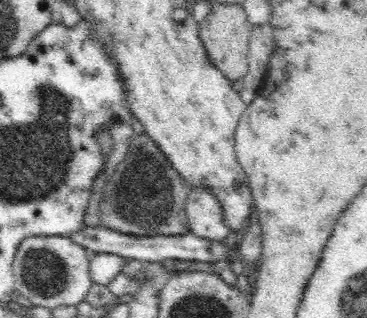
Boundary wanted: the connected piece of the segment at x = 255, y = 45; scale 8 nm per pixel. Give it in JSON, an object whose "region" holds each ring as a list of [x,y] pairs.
{"region":[[[260,24],[254,25],[249,40],[249,53],[247,54],[248,70],[242,78],[243,90],[239,92],[240,97],[246,103],[249,103],[256,96],[264,82],[270,50],[272,50],[270,32],[266,34]]]}

